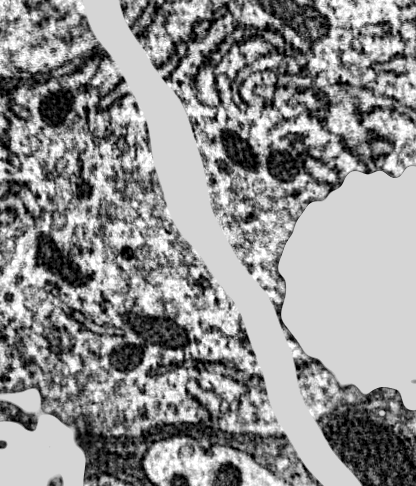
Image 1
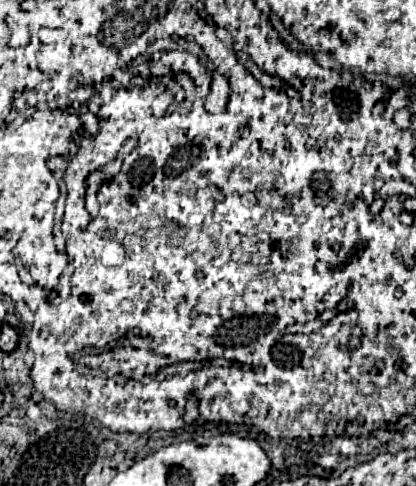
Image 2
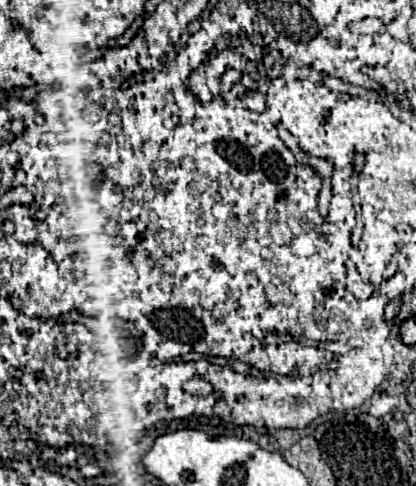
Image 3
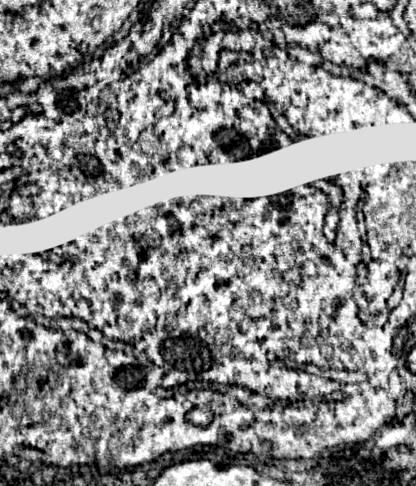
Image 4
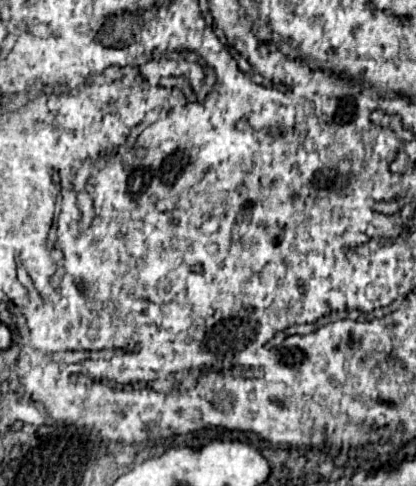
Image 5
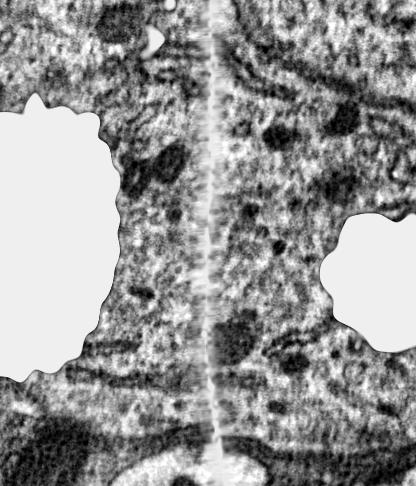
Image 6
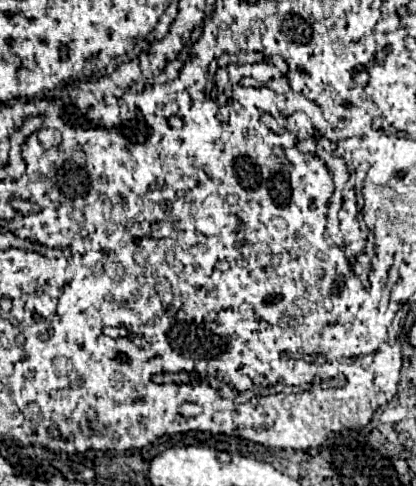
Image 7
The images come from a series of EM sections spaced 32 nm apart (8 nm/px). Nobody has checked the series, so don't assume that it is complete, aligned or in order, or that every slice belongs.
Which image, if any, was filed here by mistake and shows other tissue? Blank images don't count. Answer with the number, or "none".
none

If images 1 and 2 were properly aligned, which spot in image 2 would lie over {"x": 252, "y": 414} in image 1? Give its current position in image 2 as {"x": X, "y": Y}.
{"x": 150, "y": 408}

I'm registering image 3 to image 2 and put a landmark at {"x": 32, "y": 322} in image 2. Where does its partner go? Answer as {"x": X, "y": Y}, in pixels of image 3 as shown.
{"x": 382, "y": 315}

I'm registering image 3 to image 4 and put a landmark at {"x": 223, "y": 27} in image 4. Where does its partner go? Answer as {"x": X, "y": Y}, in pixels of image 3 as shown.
{"x": 228, "y": 47}

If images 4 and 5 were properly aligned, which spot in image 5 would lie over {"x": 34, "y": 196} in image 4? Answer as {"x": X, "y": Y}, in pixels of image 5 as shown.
{"x": 377, "y": 214}

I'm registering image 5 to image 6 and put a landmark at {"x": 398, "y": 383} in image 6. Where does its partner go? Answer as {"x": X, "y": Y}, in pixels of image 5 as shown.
{"x": 397, "y": 377}

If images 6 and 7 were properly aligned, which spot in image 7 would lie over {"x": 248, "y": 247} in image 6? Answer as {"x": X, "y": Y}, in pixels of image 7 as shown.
{"x": 168, "y": 241}

